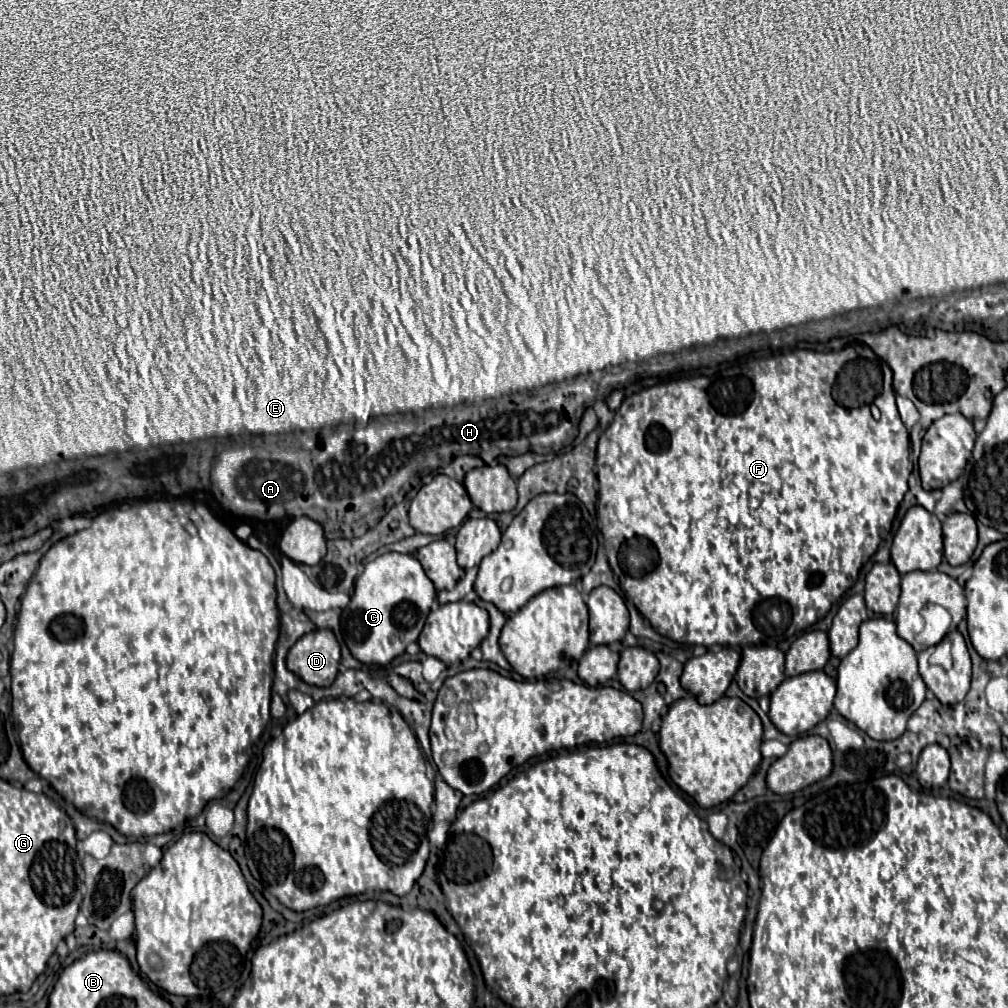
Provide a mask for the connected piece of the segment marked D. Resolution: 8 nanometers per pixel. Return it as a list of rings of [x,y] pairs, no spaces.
[[[315,630],[301,636],[287,654],[287,668],[303,682],[331,686],[339,668],[339,644],[331,630]]]

